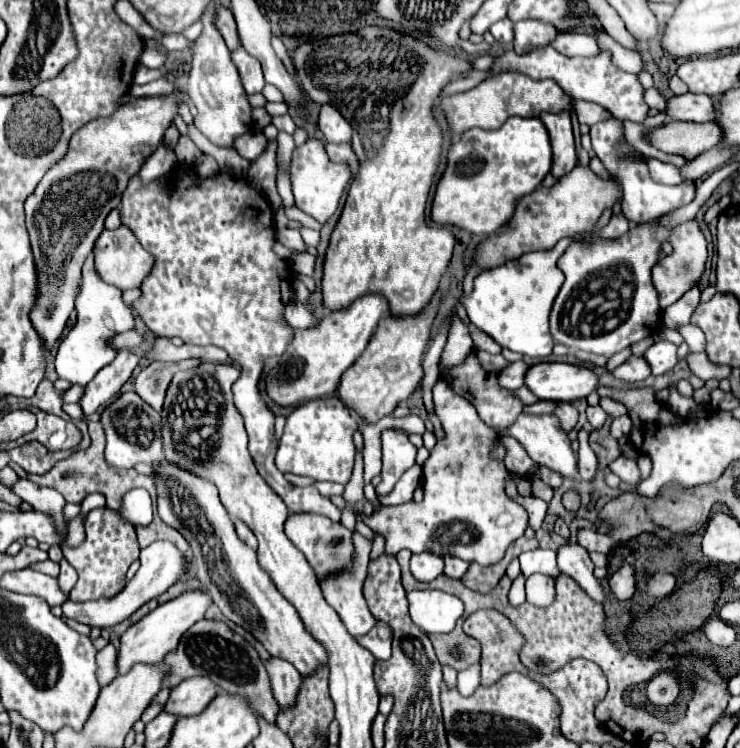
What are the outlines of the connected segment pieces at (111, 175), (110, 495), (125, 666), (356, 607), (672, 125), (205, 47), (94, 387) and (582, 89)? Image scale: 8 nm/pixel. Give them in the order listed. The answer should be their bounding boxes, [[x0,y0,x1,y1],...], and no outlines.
[[26,91,178,351],[12,421,156,509],[118,589,212,673],[322,533,376,637],[648,121,722,159],[188,1,252,147],[80,349,138,413],[492,45,648,123]]

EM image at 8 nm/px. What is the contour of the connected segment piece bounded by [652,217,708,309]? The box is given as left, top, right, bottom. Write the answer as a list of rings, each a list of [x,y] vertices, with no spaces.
[[[696,217],[674,227],[674,231],[670,235],[670,245],[672,245],[672,253],[666,255],[664,259],[660,259],[652,269],[652,281],[660,295],[660,309],[666,309],[668,305],[676,303],[688,289],[692,289],[692,285],[698,285],[698,281],[704,273],[704,267],[706,267],[706,259],[708,259],[708,249],[706,249],[708,241],[706,241]]]

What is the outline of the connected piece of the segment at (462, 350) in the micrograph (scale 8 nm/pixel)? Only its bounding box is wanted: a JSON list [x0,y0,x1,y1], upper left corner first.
[440,317,472,369]

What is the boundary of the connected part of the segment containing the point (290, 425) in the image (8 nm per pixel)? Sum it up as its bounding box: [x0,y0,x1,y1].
[276,397,362,485]

